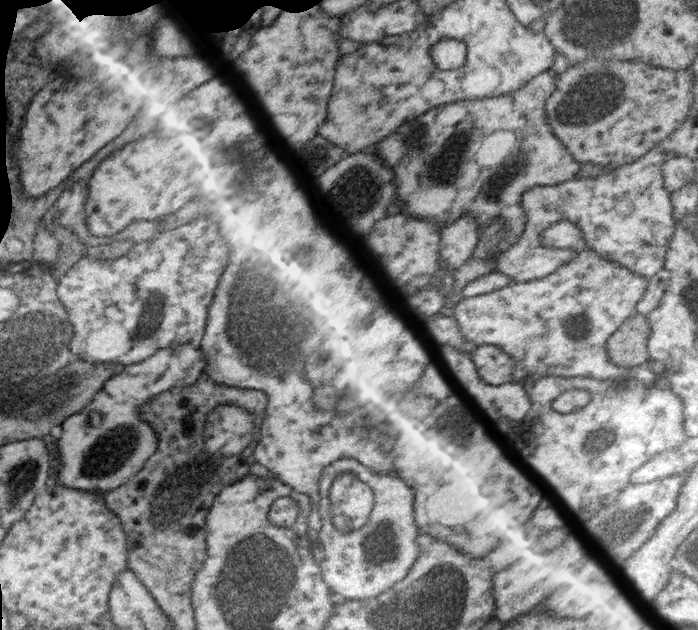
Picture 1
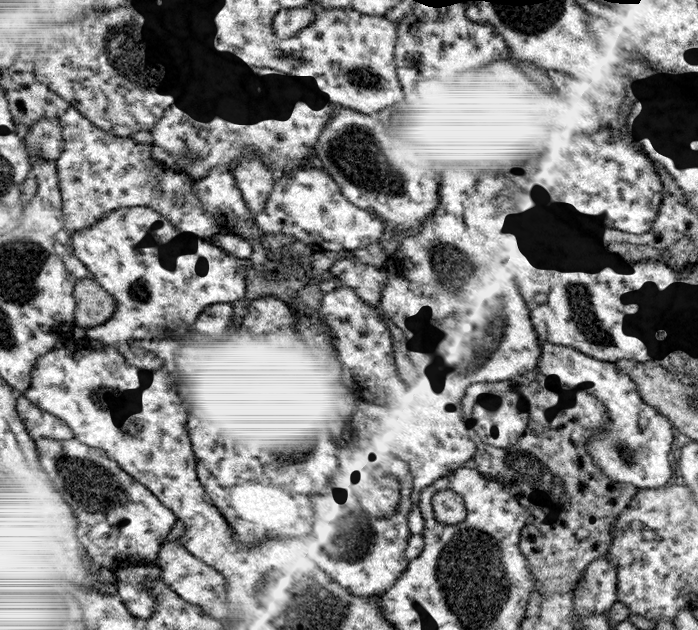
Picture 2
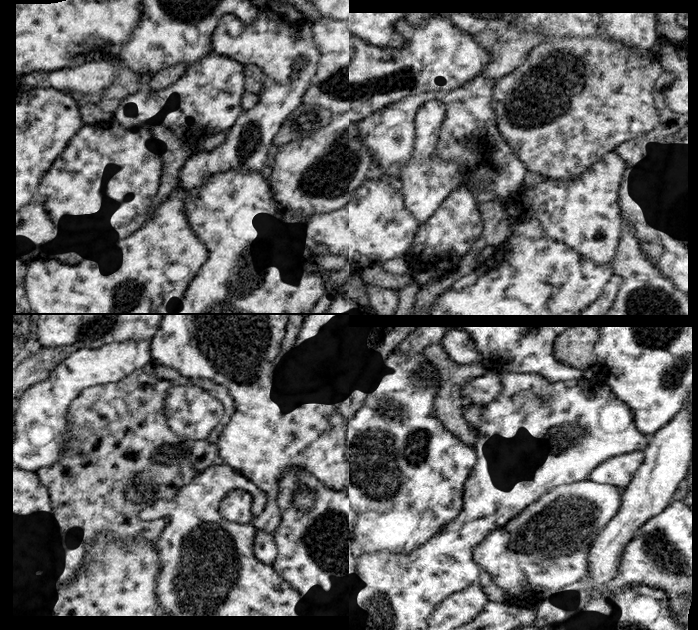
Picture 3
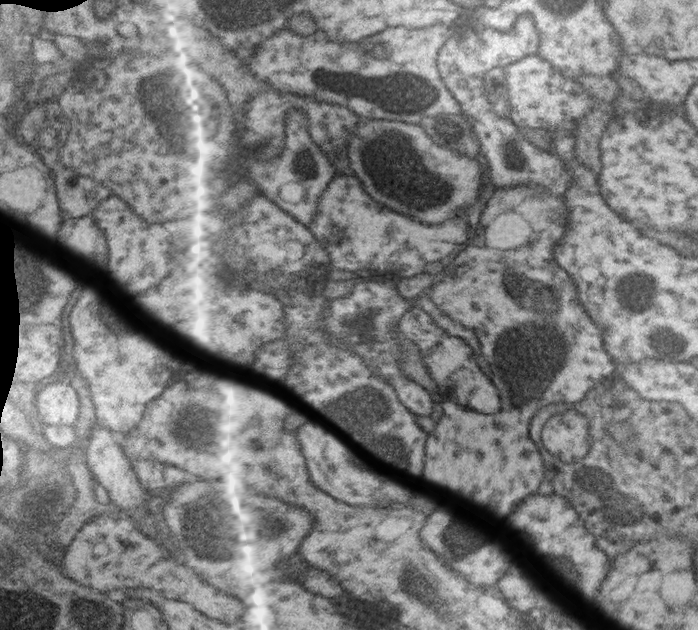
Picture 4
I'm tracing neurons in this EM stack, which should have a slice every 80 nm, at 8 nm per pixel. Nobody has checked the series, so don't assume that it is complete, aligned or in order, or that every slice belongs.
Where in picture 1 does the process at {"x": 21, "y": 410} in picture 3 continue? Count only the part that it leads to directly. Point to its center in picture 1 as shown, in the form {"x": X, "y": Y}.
{"x": 102, "y": 446}

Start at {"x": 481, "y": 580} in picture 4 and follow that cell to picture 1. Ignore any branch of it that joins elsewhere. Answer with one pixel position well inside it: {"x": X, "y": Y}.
{"x": 360, "y": 565}

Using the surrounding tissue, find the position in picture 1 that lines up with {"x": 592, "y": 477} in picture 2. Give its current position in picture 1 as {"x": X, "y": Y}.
{"x": 133, "y": 480}

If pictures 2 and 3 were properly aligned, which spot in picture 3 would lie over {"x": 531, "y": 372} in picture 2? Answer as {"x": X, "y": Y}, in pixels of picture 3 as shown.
{"x": 163, "y": 365}

